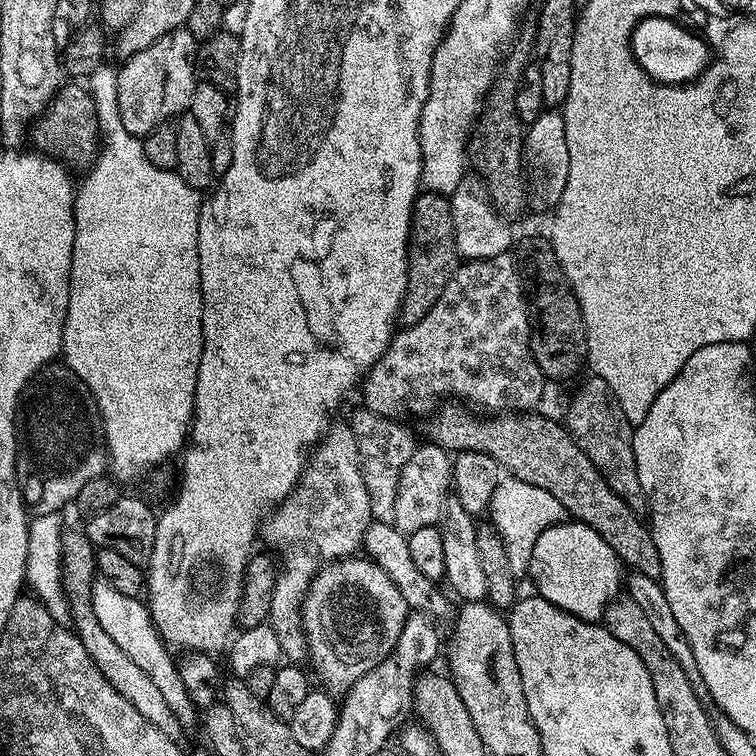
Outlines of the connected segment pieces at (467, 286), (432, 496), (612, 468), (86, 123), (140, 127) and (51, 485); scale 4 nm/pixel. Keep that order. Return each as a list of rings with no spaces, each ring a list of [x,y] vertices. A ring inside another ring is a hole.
[[[503,252],[494,258],[469,260],[461,263],[460,267],[456,269],[454,278],[450,278],[446,290],[442,290],[442,298],[438,298],[438,302],[434,302],[434,306],[430,306],[430,314],[426,314],[426,318],[422,318],[417,324],[407,325],[407,327],[400,331],[393,335],[392,340],[388,343],[388,349],[382,354],[382,358],[370,369],[368,375],[362,381],[362,389],[364,388],[363,407],[378,416],[384,416],[387,420],[399,420],[401,422],[407,421],[407,416],[427,418],[436,411],[441,402],[447,401],[449,398],[455,398],[457,401],[463,402],[468,406],[477,404],[478,407],[485,408],[480,410],[488,414],[519,414],[535,409],[537,407],[536,403],[544,396],[546,377],[542,374],[538,362],[532,357],[530,304],[526,299],[526,284],[522,279],[522,268],[515,255]]]
[[[421,443],[410,454],[410,462],[402,468],[398,482],[398,498],[394,500],[394,518],[392,524],[405,537],[414,534],[414,530],[426,530],[437,527],[444,519],[444,506],[450,496],[452,482],[453,457],[442,446]]]
[[[589,375],[589,380],[576,392],[572,405],[568,408],[566,427],[568,433],[576,440],[576,445],[594,462],[596,469],[602,474],[604,481],[612,487],[631,508],[637,510],[645,507],[646,501],[642,482],[638,482],[638,470],[634,462],[634,446],[632,445],[633,425],[622,414],[612,396],[610,386],[602,382],[598,375]]]
[[[68,82],[61,86],[54,94],[52,103],[45,108],[44,113],[32,125],[30,140],[37,144],[33,145],[41,153],[47,154],[73,169],[87,169],[95,161],[100,140],[96,107],[87,87],[80,82]]]
[[[186,27],[176,28],[170,34],[162,34],[154,46],[138,50],[119,65],[118,114],[122,114],[122,126],[130,134],[141,138],[148,136],[158,126],[175,121],[189,111],[192,95],[198,83],[198,41]]]
[[[53,362],[51,364],[44,365],[30,381],[30,387],[26,392],[26,408],[28,404],[28,417],[23,417],[22,428],[28,433],[23,433],[22,443],[19,445],[16,454],[16,485],[20,487],[20,496],[24,499],[24,507],[29,513],[35,514],[37,512],[40,516],[48,516],[51,512],[56,512],[59,508],[64,508],[73,503],[78,494],[78,490],[82,490],[82,486],[86,486],[86,482],[90,482],[90,478],[98,478],[105,475],[106,472],[106,449],[102,443],[101,433],[98,431],[97,421],[94,419],[94,408],[90,403],[90,397],[88,394],[88,387],[84,385],[78,377],[68,369],[68,365],[63,362]]]

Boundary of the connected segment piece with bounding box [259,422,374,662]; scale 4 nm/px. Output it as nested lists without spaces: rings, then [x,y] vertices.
[[[333,423],[320,443],[315,445],[296,489],[281,504],[277,504],[260,525],[262,540],[272,544],[270,548],[273,553],[280,552],[279,559],[282,561],[283,571],[276,578],[269,617],[274,634],[278,634],[285,661],[300,662],[308,655],[302,605],[304,595],[312,585],[312,577],[325,564],[355,557],[361,551],[364,535],[372,523],[370,494],[366,494],[354,430],[351,423]]]

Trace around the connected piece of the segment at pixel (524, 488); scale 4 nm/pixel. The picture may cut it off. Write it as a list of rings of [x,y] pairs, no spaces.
[[[501,479],[494,490],[494,498],[490,505],[490,522],[496,527],[506,546],[506,554],[510,558],[510,566],[515,576],[520,578],[527,573],[530,554],[534,550],[534,542],[538,542],[538,534],[542,534],[542,530],[550,526],[561,523],[565,516],[564,507],[554,494],[538,486],[530,486],[530,482]]]

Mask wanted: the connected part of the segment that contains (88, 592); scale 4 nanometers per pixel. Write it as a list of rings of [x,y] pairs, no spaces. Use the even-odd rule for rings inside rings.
[[[83,531],[74,533],[65,544],[63,542],[62,567],[70,620],[71,623],[76,623],[74,634],[80,639],[82,646],[86,646],[86,652],[90,654],[94,666],[98,666],[106,682],[110,682],[110,686],[114,686],[114,690],[118,690],[118,694],[122,694],[122,698],[126,698],[126,702],[130,702],[130,706],[134,706],[134,710],[138,710],[138,714],[142,714],[142,718],[146,718],[150,726],[158,726],[158,730],[162,730],[162,734],[167,736],[179,737],[178,734],[182,731],[180,719],[176,717],[174,710],[170,710],[170,705],[166,703],[166,698],[162,698],[158,686],[154,686],[150,674],[146,674],[146,670],[140,669],[134,662],[130,662],[130,658],[126,658],[126,654],[115,645],[115,641],[111,640],[110,634],[99,625],[98,618],[94,615],[92,582],[95,573],[95,548]]]

